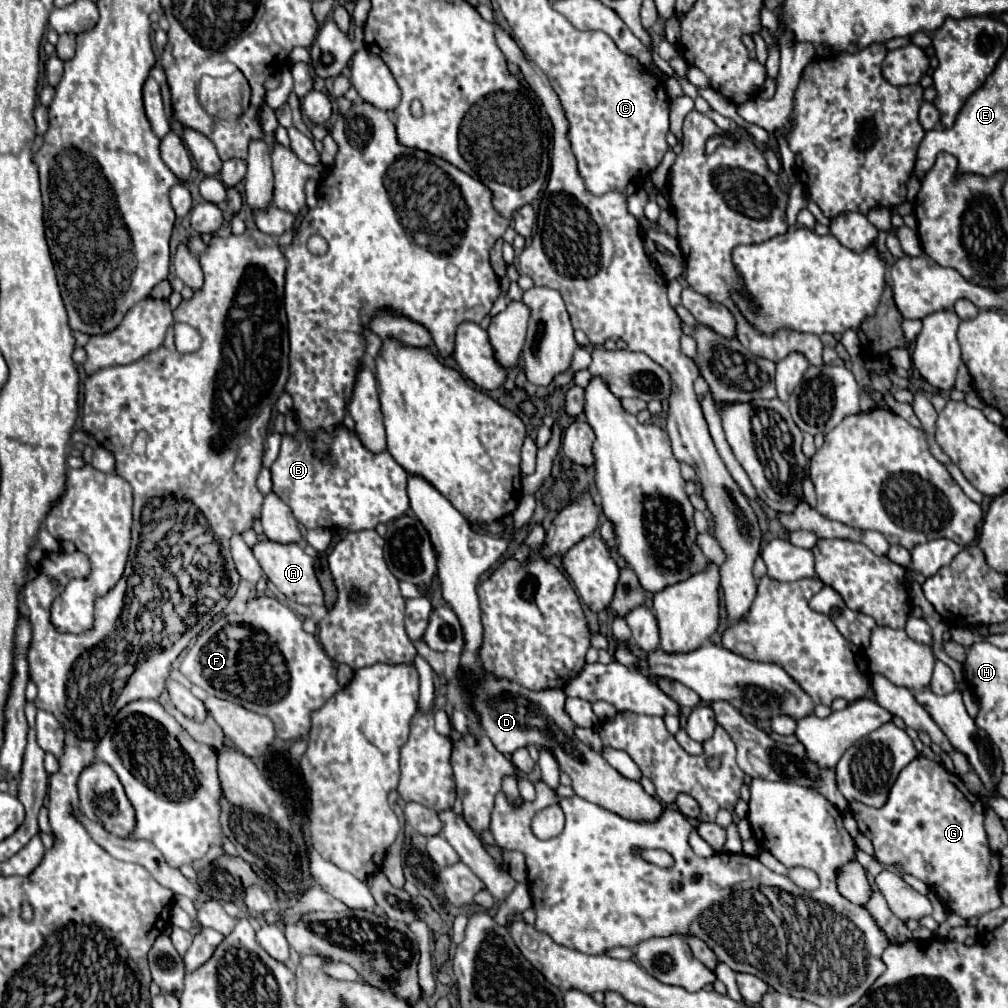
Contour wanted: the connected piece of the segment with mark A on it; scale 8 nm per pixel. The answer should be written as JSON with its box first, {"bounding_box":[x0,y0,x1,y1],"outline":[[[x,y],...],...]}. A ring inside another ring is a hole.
{"bounding_box":[254,540,324,606],"outline":[[[262,540],[254,546],[254,556],[260,562],[268,580],[290,600],[298,604],[318,604],[318,606],[324,604],[324,598],[322,598],[324,592],[314,574],[314,562],[298,544],[278,544],[278,542]]]}

